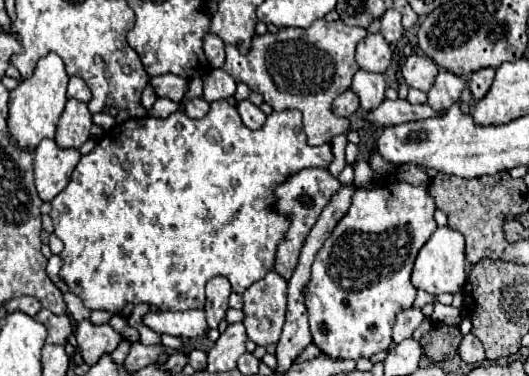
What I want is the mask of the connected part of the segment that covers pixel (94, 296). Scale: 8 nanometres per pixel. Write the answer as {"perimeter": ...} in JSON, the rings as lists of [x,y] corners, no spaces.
{"perimeter":[[[216,100],[210,104],[210,112],[202,120],[190,120],[182,112],[174,112],[168,118],[128,118],[122,124],[116,124],[112,130],[108,130],[96,144],[96,148],[82,156],[76,170],[72,172],[70,184],[50,202],[52,212],[50,218],[56,228],[56,236],[62,238],[64,250],[60,254],[64,266],[60,270],[60,278],[66,282],[68,290],[82,298],[84,306],[88,310],[104,310],[110,314],[118,314],[126,304],[148,304],[158,312],[178,312],[178,310],[190,310],[190,308],[204,308],[204,286],[206,280],[212,276],[226,276],[232,284],[232,290],[236,294],[242,294],[246,288],[250,288],[256,280],[264,278],[274,264],[274,252],[276,244],[284,238],[284,228],[288,228],[288,220],[284,216],[272,212],[272,200],[274,200],[274,188],[282,180],[286,180],[290,174],[322,166],[328,168],[332,162],[332,150],[330,144],[324,146],[308,146],[306,136],[302,132],[302,114],[298,110],[284,110],[284,112],[272,112],[266,120],[266,124],[258,130],[250,130],[242,124],[236,106],[230,106],[226,100]]]}

